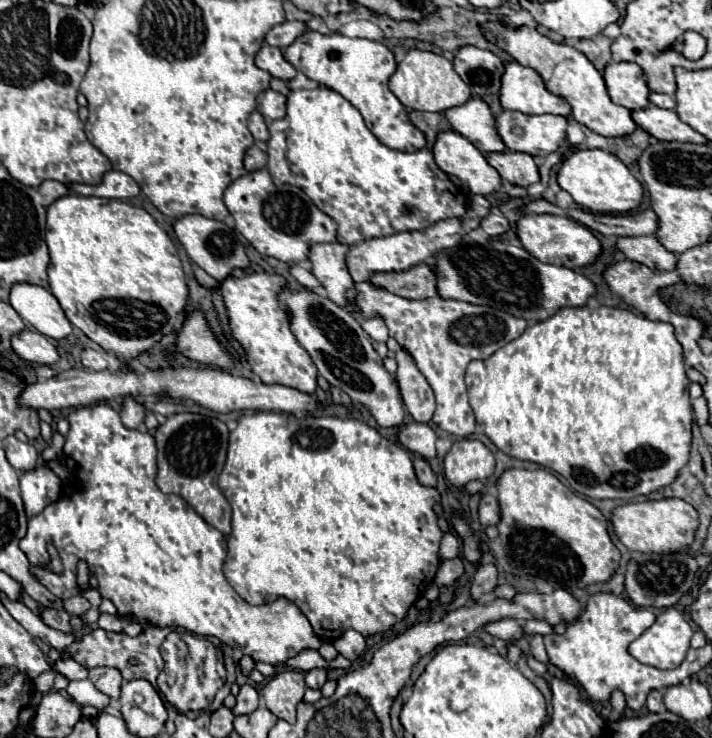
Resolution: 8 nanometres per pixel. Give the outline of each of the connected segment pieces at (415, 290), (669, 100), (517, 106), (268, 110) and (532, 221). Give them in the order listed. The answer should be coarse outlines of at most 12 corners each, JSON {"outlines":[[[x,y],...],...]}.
{"outlines":[[[434,266],[372,274],[370,284],[412,300],[436,296]],[[650,94],[650,102],[658,108],[676,108],[676,100],[668,94]],[[518,62],[502,76],[500,104],[522,114],[570,116],[542,76]],[[276,90],[258,94],[258,112],[270,124],[284,118],[286,96]],[[568,216],[518,220],[524,248],[546,264],[584,268],[602,242]]]}

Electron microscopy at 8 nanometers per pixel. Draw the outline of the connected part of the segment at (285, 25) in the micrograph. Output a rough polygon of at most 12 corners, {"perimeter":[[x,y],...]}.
{"perimeter":[[282,22],[266,34],[270,46],[288,48],[308,30],[306,22]]}

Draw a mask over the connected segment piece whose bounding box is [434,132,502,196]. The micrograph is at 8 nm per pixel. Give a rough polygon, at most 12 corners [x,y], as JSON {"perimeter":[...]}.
{"perimeter":[[458,132],[438,134],[434,160],[470,194],[502,186],[484,154]]}

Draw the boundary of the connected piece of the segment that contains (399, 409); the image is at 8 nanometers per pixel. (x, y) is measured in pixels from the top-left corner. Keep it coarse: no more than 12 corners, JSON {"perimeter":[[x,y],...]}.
{"perimeter":[[312,290],[284,306],[318,374],[382,428],[406,408],[360,322]]}

